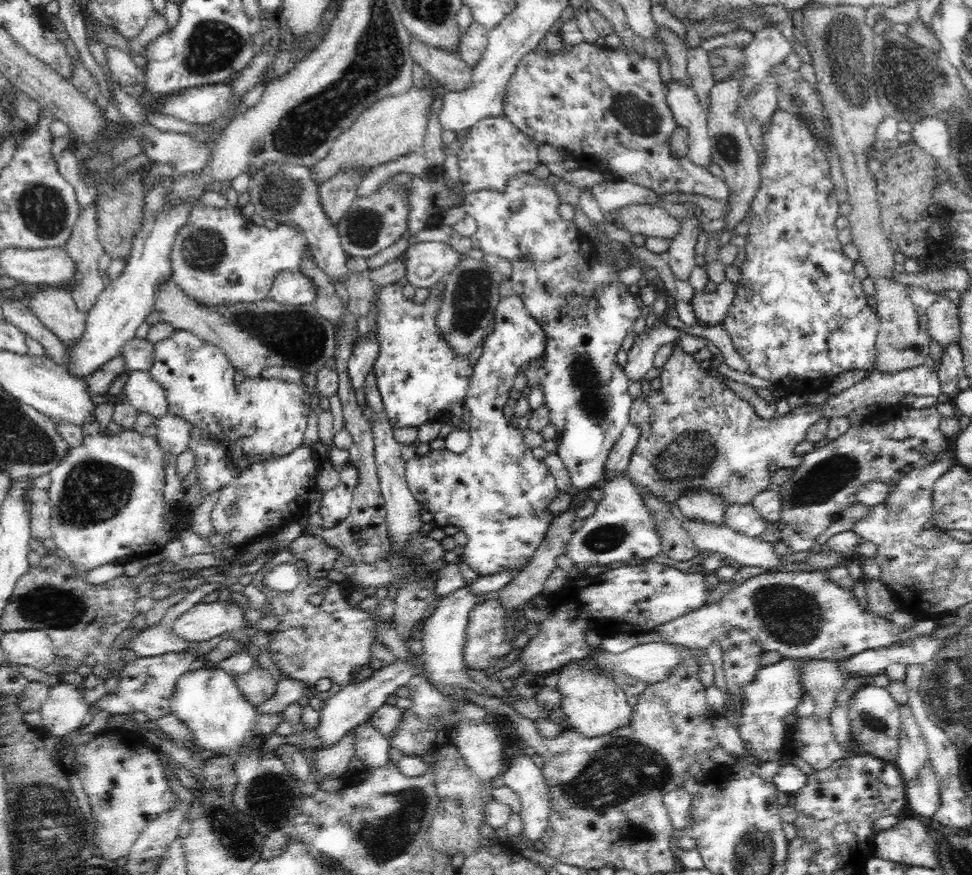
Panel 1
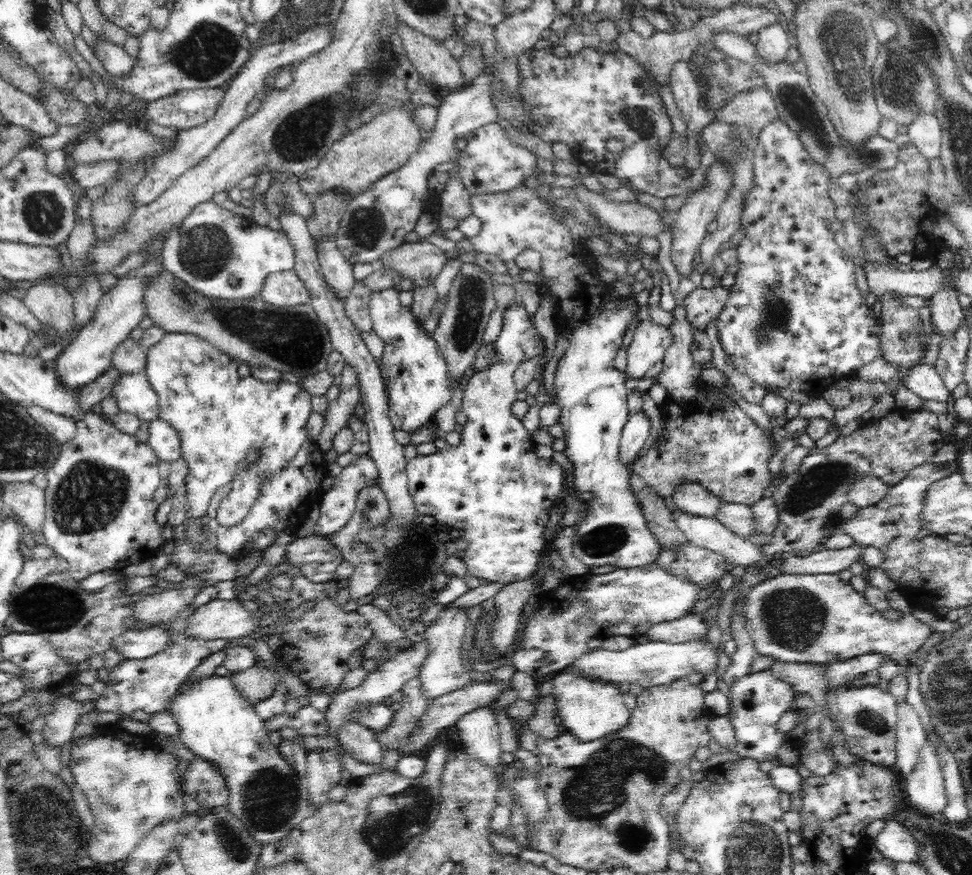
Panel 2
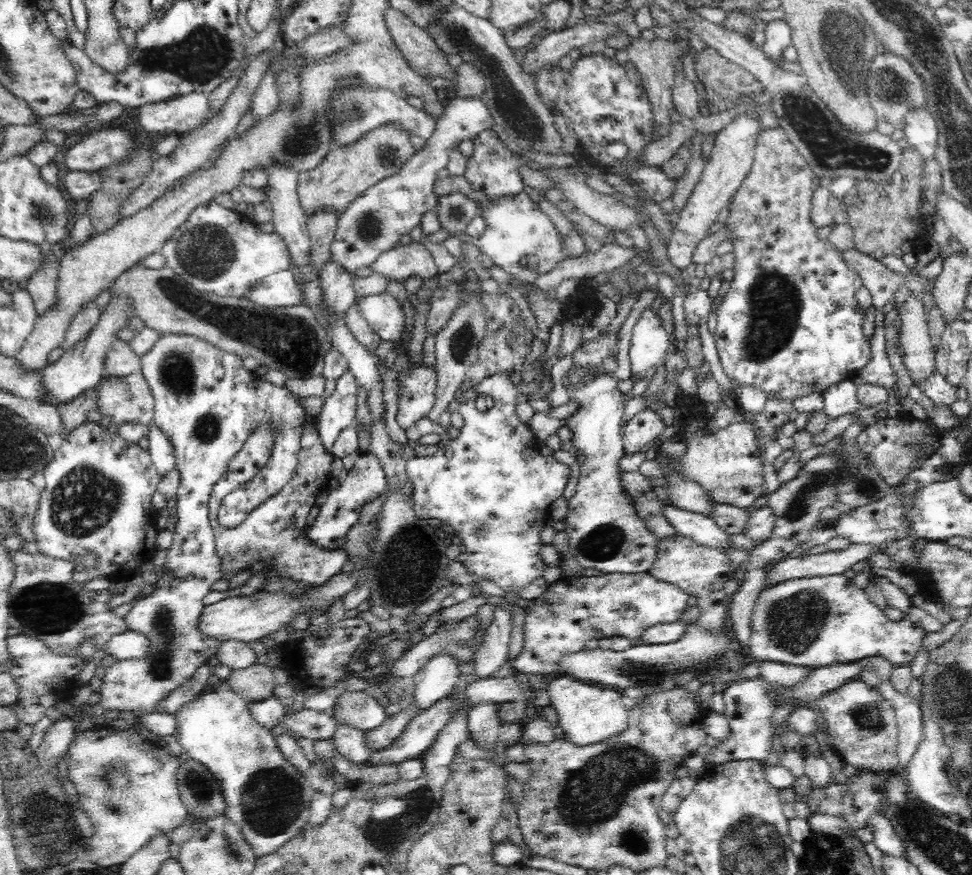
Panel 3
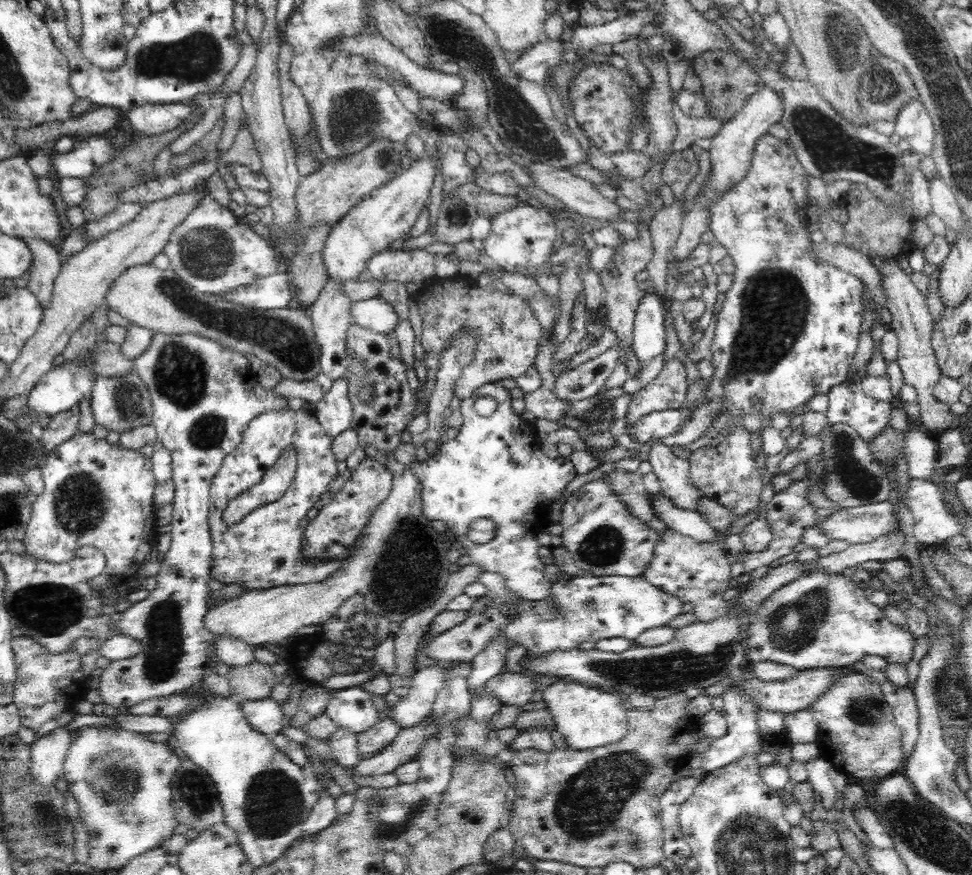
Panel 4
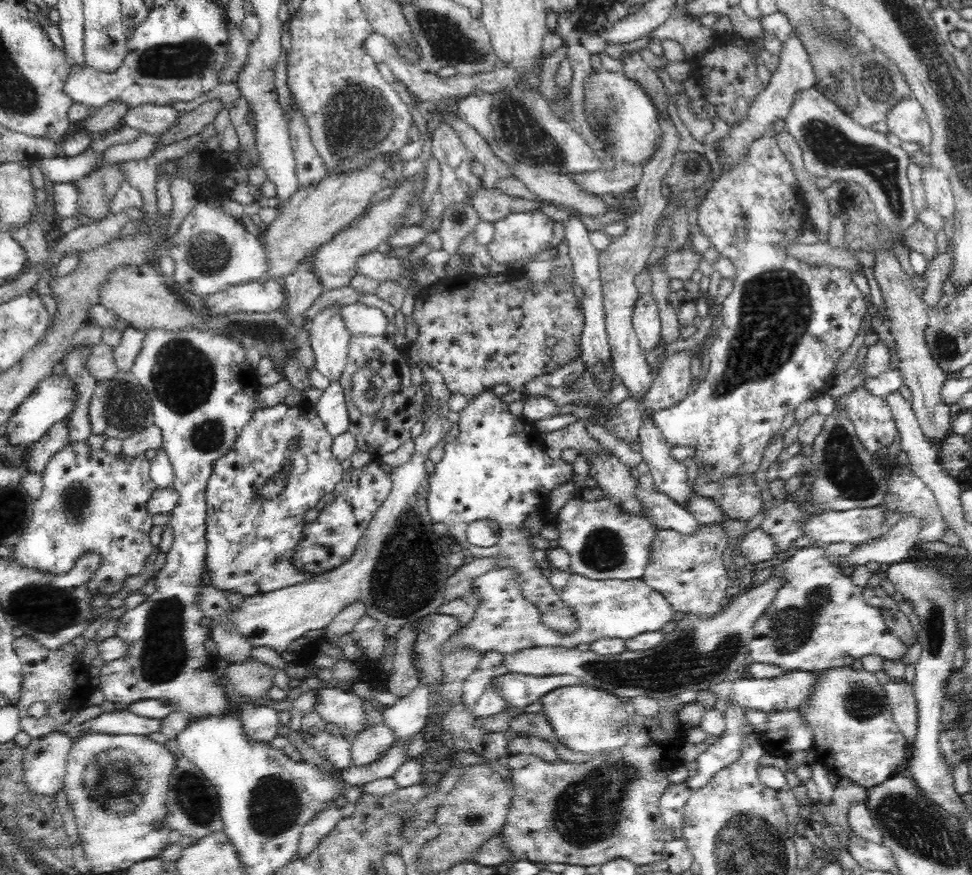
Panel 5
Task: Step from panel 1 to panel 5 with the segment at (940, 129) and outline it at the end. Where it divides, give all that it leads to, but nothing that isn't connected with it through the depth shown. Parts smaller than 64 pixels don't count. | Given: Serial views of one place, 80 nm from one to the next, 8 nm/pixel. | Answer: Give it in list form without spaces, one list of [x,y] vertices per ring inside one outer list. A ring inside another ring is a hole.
[[[905,99],[898,102],[884,122],[902,142],[916,142],[923,151],[928,151],[933,133],[930,120],[918,100]]]

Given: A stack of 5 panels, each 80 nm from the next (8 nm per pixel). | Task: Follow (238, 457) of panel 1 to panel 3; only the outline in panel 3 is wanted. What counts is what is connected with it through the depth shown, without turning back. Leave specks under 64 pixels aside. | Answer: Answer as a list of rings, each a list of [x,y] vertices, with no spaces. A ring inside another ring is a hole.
[[[161,334],[154,346],[140,358],[140,371],[155,398],[153,423],[168,435],[168,439],[174,445],[175,470],[178,470],[179,474],[179,486],[176,492],[178,524],[176,524],[176,532],[173,533],[173,542],[168,549],[164,564],[166,574],[158,580],[156,588],[174,588],[176,592],[182,592],[182,594],[166,594],[166,592],[156,590],[134,602],[123,622],[126,622],[127,630],[146,635],[149,649],[144,657],[115,662],[107,668],[102,689],[99,692],[101,696],[99,703],[104,710],[119,710],[128,717],[133,710],[151,713],[157,702],[164,700],[173,690],[180,688],[186,680],[190,680],[200,666],[214,661],[220,641],[206,636],[200,629],[202,611],[205,610],[203,599],[212,591],[212,584],[223,579],[220,575],[222,565],[216,551],[214,530],[209,521],[211,489],[215,482],[226,473],[227,462],[238,454],[246,438],[250,436],[251,430],[260,421],[266,417],[272,417],[272,425],[274,429],[278,429],[278,432],[276,432],[276,444],[274,444],[268,464],[262,467],[249,483],[242,485],[248,492],[246,496],[248,514],[286,486],[296,468],[301,422],[309,419],[306,409],[300,403],[301,398],[286,385],[262,382],[258,374],[244,369],[242,359],[241,356],[224,352],[196,336],[178,334]]]

